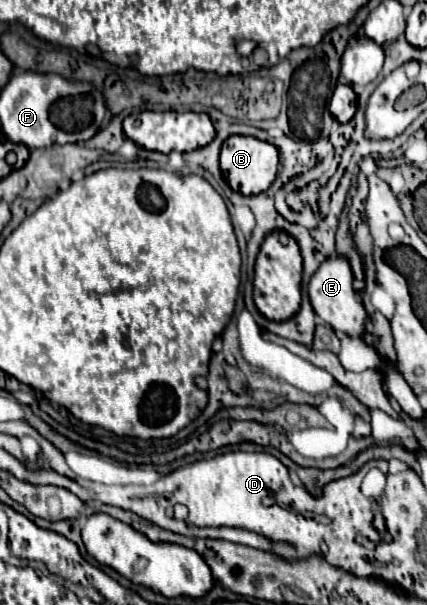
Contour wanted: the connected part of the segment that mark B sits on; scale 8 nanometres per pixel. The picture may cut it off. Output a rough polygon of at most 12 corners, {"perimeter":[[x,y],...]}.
{"perimeter":[[253,136],[223,142],[221,172],[235,192],[275,182],[279,150]]}

